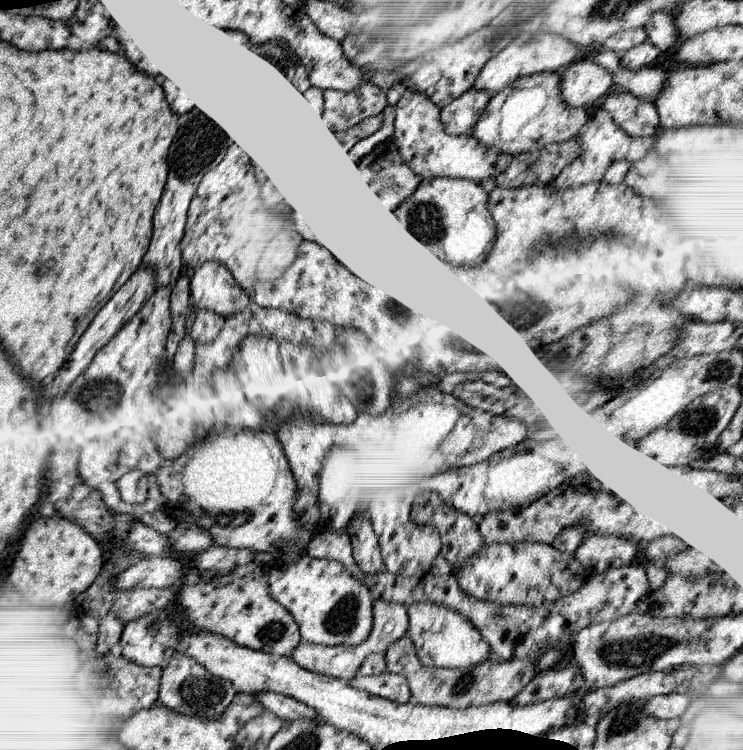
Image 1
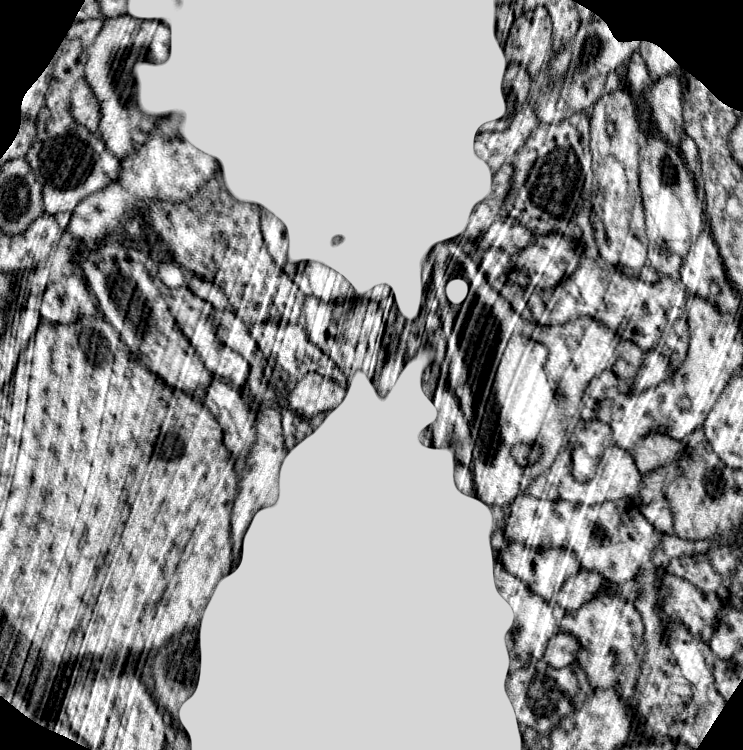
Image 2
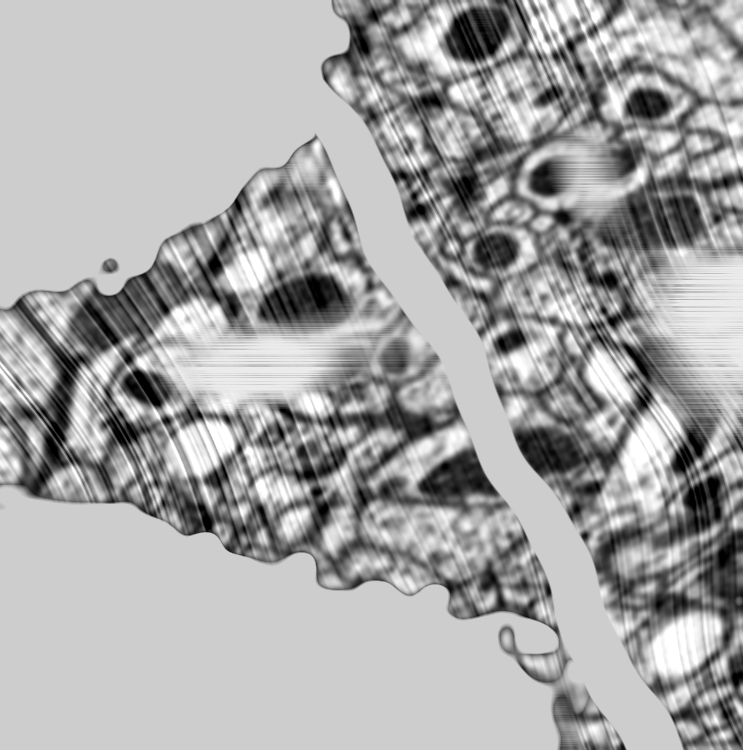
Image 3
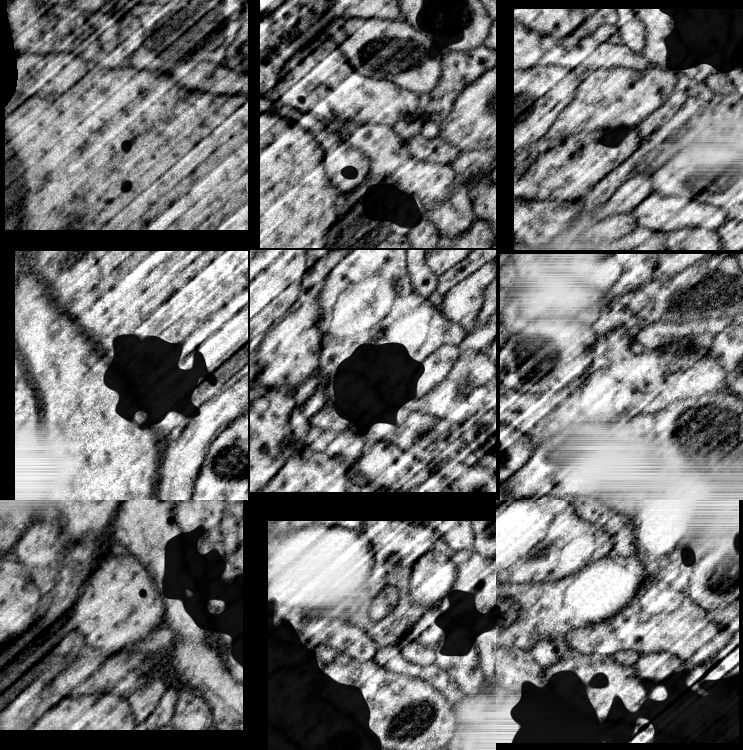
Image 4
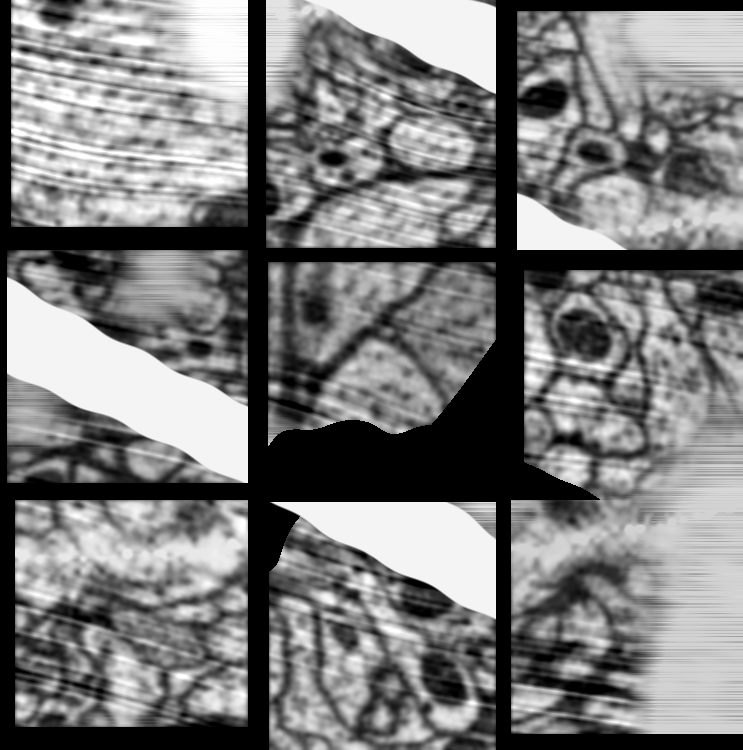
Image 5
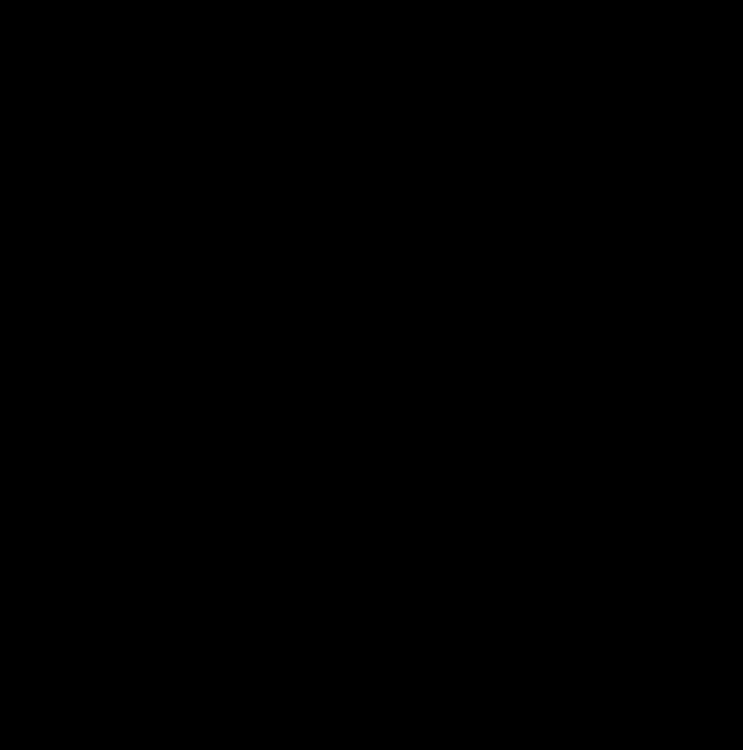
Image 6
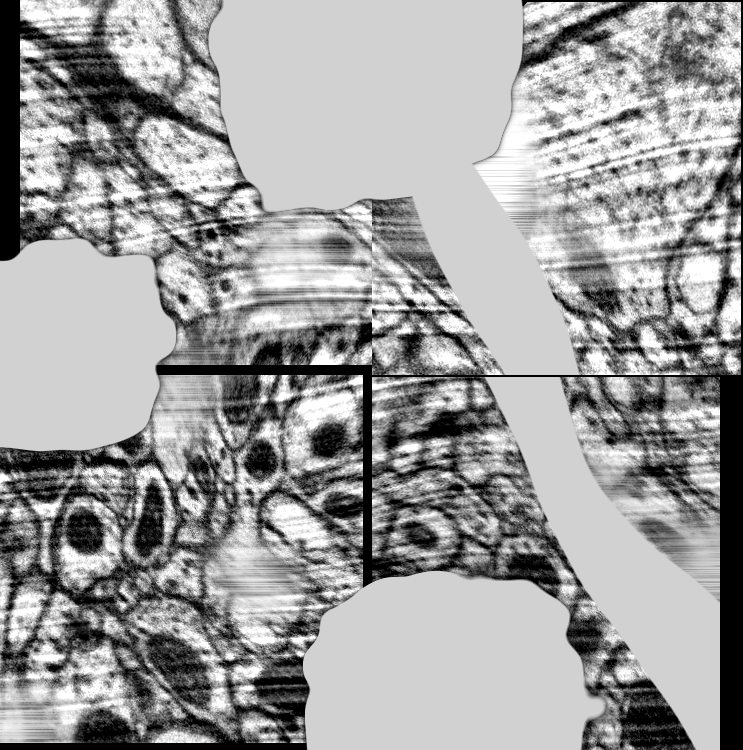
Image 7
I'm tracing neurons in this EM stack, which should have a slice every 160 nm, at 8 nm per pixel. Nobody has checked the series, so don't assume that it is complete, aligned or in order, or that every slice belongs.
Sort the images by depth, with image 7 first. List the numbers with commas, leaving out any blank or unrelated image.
7, 3, 4, 1, 5, 2

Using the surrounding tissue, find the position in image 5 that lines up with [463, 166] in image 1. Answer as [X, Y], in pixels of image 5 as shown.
[102, 520]

